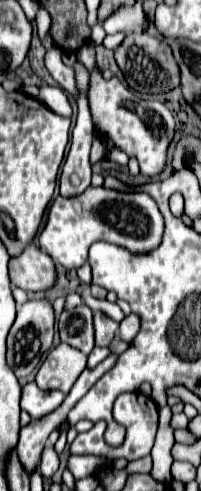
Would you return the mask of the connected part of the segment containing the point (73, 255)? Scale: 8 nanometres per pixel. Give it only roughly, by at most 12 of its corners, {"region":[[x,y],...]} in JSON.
{"region":[[89,187],[57,197],[39,245],[67,269],[107,241],[135,255],[161,245],[147,193]]}

